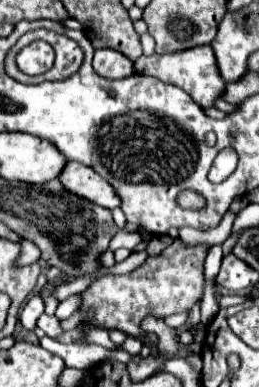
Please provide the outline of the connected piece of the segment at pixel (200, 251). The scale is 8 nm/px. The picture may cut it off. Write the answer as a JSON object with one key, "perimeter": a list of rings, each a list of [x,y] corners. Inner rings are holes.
{"perimeter":[[[174,239],[174,243],[166,247],[160,255],[154,255],[154,257],[150,255],[140,267],[136,267],[128,275],[102,273],[100,277],[96,277],[90,283],[90,287],[80,293],[82,295],[80,311],[92,311],[90,325],[98,325],[106,329],[120,329],[126,335],[142,339],[154,355],[158,337],[154,333],[142,331],[140,321],[150,313],[158,317],[166,317],[178,311],[186,311],[196,301],[202,299],[206,253],[208,253],[206,245],[184,247],[180,241]]]}

